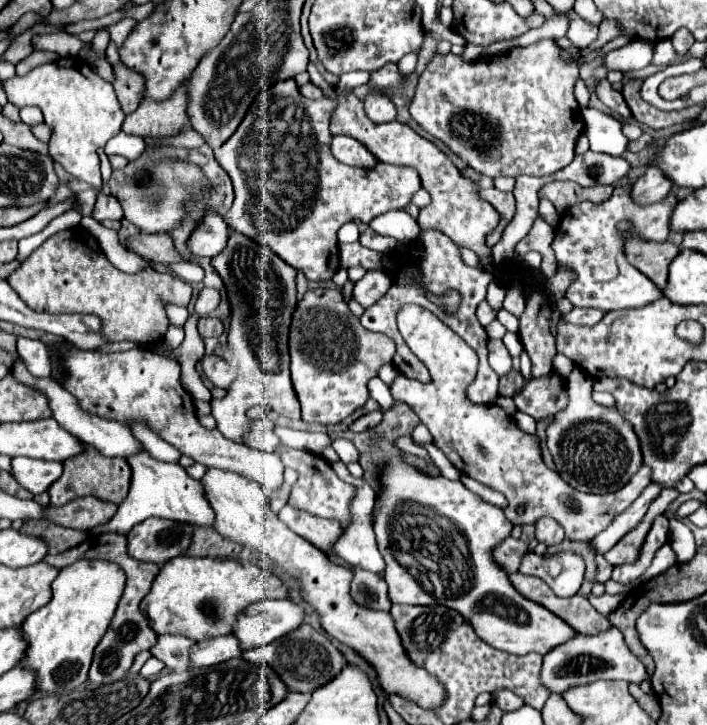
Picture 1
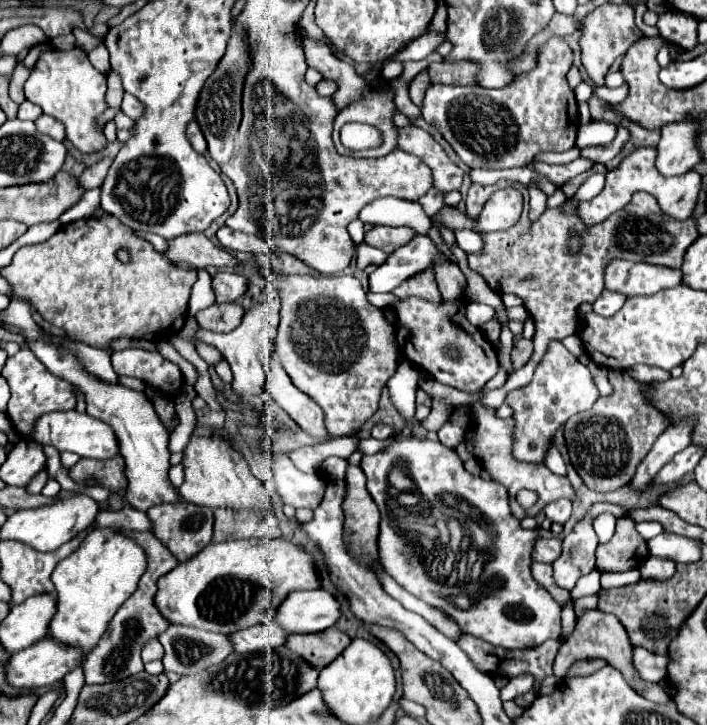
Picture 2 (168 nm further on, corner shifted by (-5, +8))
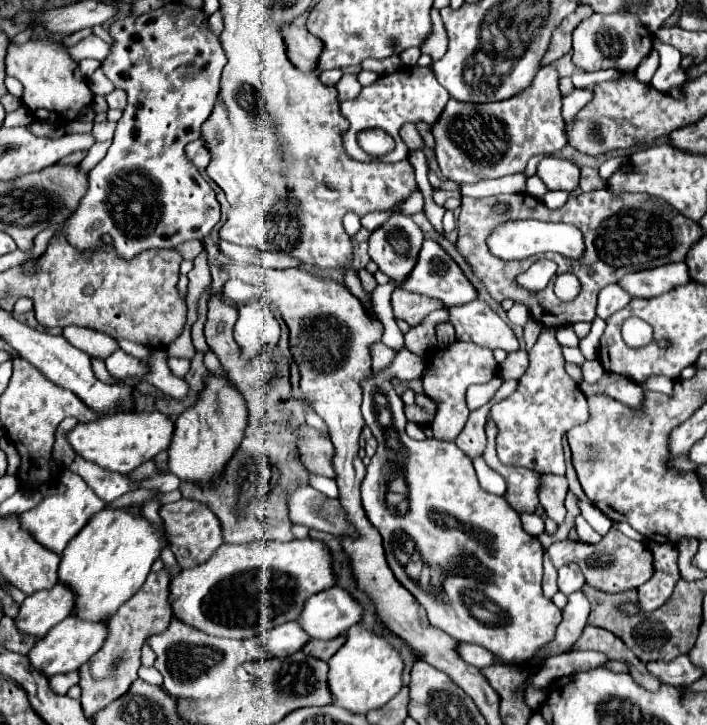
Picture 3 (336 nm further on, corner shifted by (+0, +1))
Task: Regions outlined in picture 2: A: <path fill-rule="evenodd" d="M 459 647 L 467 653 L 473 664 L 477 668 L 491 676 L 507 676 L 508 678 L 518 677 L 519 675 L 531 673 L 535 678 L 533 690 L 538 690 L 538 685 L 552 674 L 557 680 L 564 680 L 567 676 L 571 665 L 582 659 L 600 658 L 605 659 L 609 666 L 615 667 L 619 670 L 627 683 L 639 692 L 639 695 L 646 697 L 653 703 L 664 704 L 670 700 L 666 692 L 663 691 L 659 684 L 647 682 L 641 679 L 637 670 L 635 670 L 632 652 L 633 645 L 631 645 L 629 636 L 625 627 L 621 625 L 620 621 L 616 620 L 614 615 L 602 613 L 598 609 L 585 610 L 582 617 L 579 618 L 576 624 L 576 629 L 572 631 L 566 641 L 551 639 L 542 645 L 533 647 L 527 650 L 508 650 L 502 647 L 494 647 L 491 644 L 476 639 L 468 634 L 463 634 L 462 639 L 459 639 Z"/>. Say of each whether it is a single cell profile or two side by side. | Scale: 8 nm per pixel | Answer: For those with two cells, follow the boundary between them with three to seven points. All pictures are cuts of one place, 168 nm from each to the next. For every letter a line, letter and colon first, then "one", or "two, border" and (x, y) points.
A: two, border (562, 642), (552, 661), (553, 673)

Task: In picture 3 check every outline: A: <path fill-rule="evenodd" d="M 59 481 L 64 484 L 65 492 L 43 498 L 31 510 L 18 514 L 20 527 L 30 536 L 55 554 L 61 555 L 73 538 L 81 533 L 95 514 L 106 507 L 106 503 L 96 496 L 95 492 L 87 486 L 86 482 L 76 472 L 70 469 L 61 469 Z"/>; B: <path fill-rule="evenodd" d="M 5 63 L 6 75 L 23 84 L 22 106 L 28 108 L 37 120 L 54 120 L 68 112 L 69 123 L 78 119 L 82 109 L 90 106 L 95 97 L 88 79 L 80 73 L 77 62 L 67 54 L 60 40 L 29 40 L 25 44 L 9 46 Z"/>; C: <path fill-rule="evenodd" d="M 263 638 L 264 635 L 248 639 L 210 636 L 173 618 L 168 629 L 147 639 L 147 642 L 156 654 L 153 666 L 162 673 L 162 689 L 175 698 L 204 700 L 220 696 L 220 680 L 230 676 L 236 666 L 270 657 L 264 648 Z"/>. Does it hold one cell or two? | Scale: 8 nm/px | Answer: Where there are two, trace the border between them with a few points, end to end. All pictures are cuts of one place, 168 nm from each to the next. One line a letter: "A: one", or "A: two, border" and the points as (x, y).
A: one
B: one
C: one

